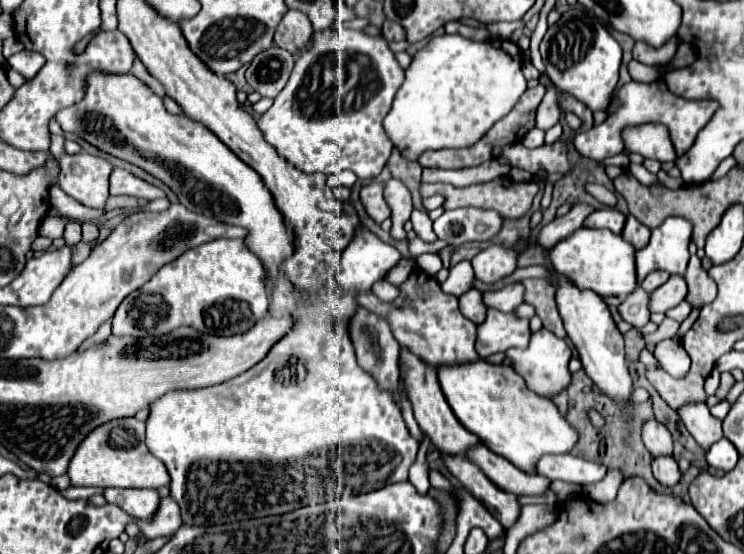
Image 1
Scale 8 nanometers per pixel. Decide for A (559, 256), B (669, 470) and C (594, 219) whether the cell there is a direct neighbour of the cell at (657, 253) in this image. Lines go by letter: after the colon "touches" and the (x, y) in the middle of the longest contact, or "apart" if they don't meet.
A: touches (635, 267)
B: apart
C: apart

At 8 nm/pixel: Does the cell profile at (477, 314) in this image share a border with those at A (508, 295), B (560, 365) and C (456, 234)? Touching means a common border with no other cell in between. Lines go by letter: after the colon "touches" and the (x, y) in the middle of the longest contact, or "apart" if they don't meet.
A: touches (482, 301)
B: apart
C: apart

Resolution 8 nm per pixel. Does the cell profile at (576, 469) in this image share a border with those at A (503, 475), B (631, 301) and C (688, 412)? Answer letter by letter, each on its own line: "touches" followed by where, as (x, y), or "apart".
A: touches (545, 476)
B: apart
C: apart

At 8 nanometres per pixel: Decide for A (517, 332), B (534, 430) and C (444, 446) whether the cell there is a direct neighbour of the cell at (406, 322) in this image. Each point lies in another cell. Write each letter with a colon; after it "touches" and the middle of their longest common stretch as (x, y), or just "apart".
A: touches (474, 343)
B: touches (459, 364)
C: touches (419, 358)

